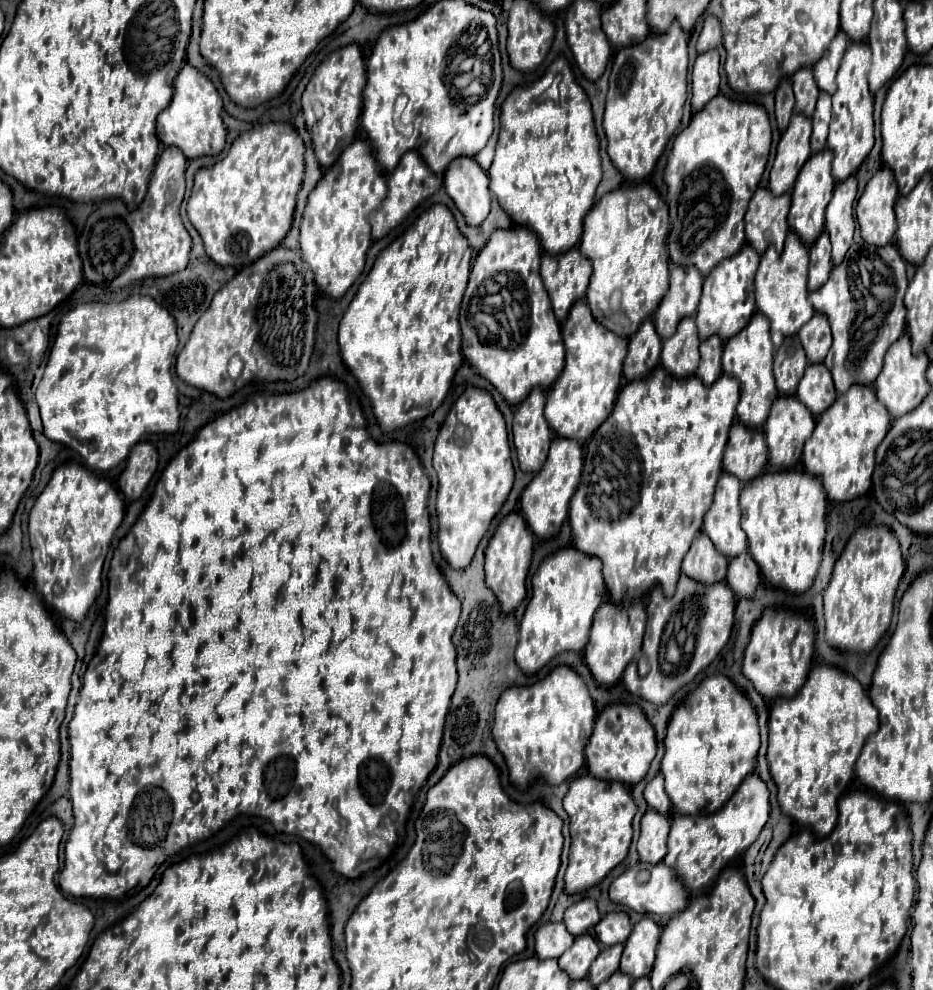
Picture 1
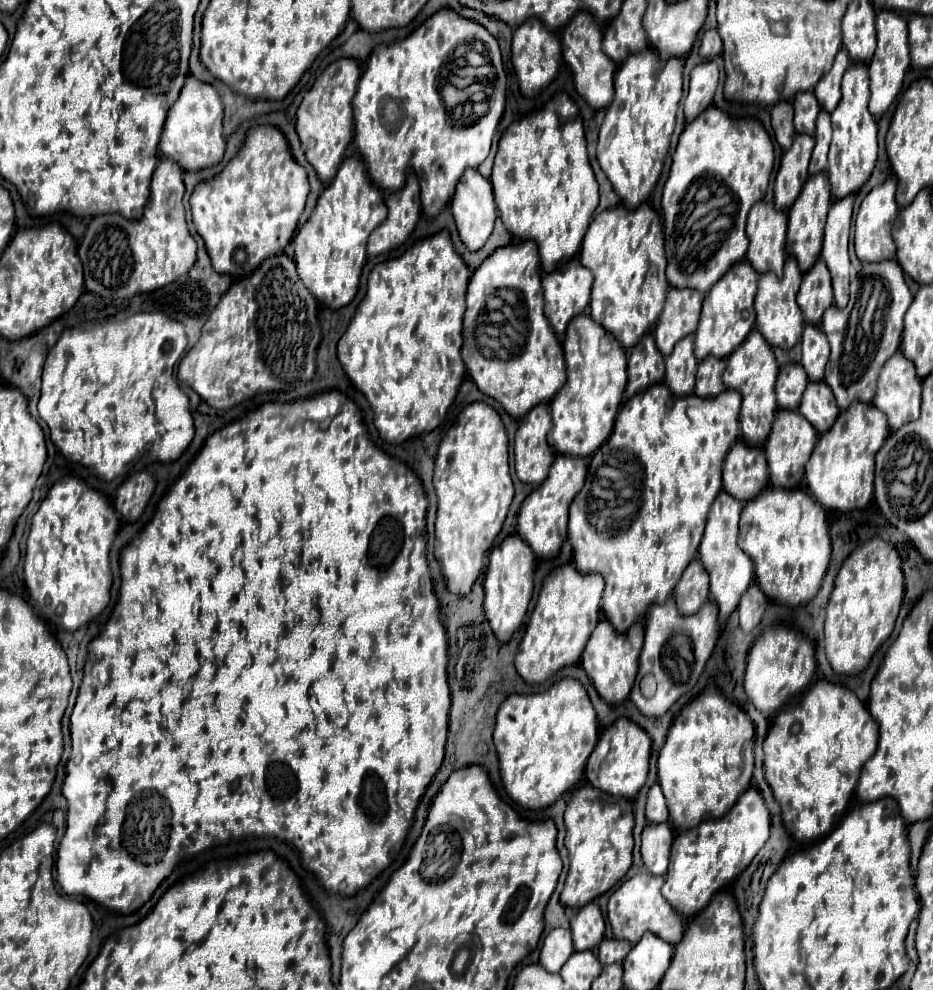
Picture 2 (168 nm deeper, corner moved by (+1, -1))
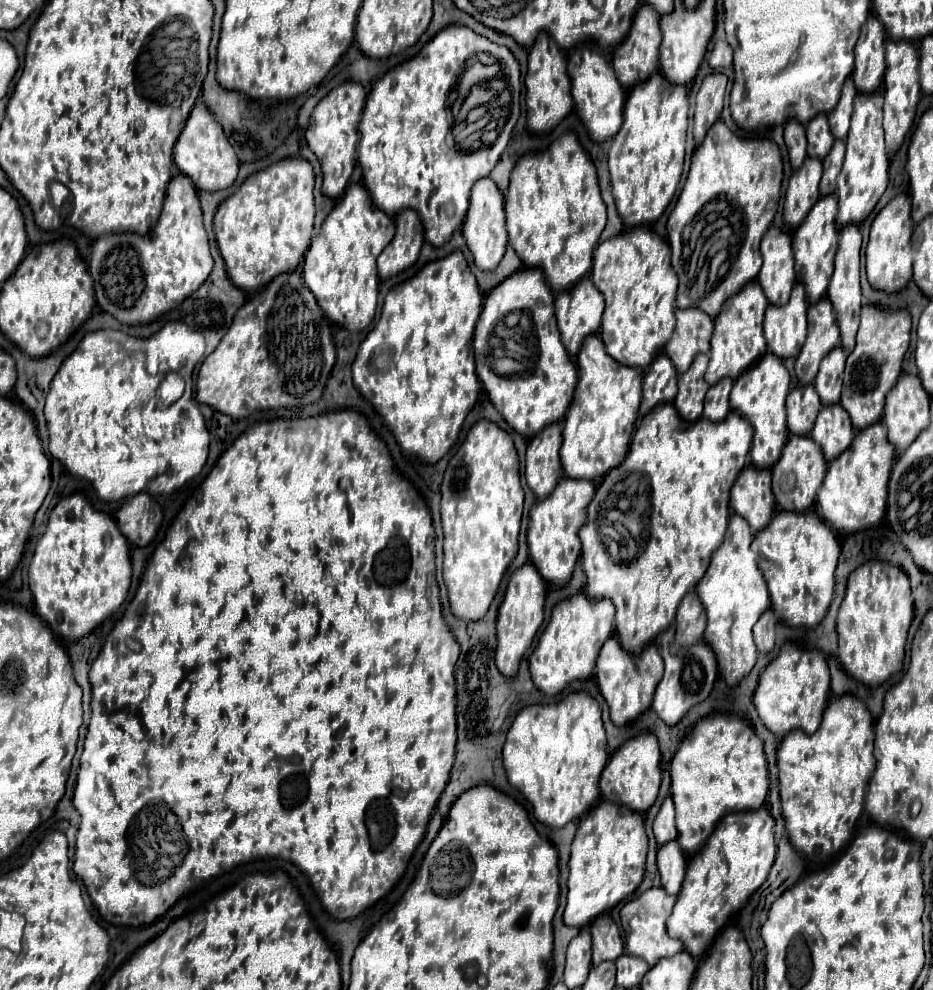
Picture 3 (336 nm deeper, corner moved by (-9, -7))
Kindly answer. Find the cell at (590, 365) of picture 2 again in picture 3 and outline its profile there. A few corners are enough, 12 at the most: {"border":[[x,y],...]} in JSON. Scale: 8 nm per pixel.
{"border":[[583,341],[565,415],[567,477],[627,455],[643,373]]}

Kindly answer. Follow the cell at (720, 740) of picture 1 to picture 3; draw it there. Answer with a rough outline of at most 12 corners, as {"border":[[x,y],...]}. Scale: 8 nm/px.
{"border":[[699,719],[671,761],[681,849],[765,803],[763,741]]}

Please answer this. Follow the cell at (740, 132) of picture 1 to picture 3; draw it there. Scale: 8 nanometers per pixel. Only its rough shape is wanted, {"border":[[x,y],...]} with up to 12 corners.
{"border":[[707,131],[667,223],[677,307],[757,277],[775,141]]}

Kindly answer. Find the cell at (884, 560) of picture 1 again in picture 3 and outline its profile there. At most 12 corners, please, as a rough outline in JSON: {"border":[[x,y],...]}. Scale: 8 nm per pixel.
{"border":[[867,561],[837,617],[843,669],[865,685],[901,671],[907,573]]}

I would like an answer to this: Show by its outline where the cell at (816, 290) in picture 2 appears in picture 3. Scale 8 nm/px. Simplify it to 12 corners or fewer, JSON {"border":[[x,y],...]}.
{"border":[[829,297],[807,309],[807,341],[795,363],[803,385],[839,343]]}

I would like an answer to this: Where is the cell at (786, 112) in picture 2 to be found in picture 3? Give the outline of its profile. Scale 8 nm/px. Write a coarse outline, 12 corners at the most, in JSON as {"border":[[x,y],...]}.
{"border":[[785,123],[785,143],[793,169],[807,157],[805,125]]}

